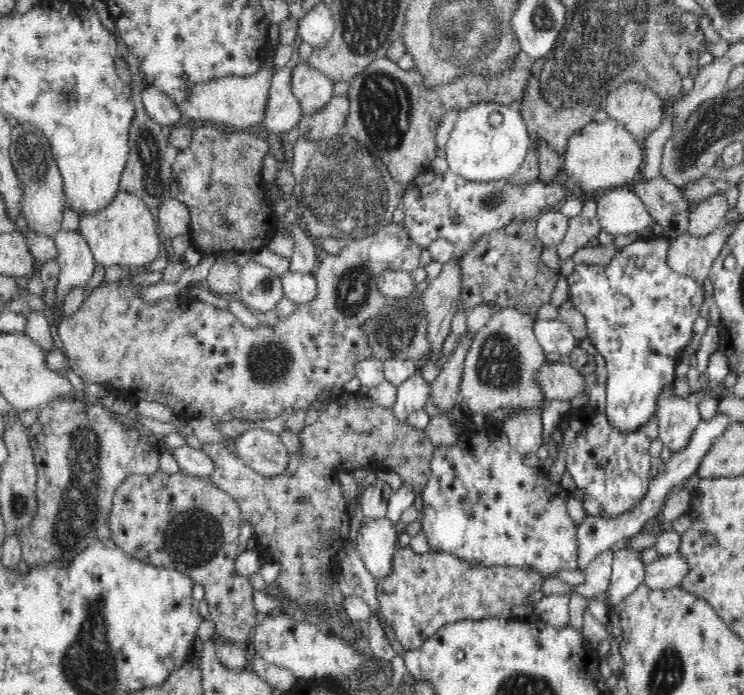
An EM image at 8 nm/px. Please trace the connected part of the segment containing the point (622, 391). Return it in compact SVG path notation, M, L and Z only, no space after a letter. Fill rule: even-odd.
M666 236L638 238L620 248L607 266L584 263L567 276L569 307L585 316L587 336L606 360L608 384L604 414L609 427L625 434L640 431L651 420L660 392L675 382L675 367L693 336L693 324L704 303L704 288L693 278L674 272L667 265L669 242Z

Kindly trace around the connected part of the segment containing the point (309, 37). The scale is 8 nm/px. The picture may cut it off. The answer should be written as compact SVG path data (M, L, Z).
M321 3L304 18L298 20L298 36L312 47L318 47L326 44L333 36L335 26L332 12Z

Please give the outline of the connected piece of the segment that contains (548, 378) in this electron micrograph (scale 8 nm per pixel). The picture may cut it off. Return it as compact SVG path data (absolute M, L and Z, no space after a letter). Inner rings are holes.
M567 361L560 363L546 363L540 370L539 384L543 386L543 394L547 400L570 401L578 394L584 394L586 380L578 370Z

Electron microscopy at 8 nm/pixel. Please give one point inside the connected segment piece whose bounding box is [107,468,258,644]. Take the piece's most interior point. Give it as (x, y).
(184, 522)

